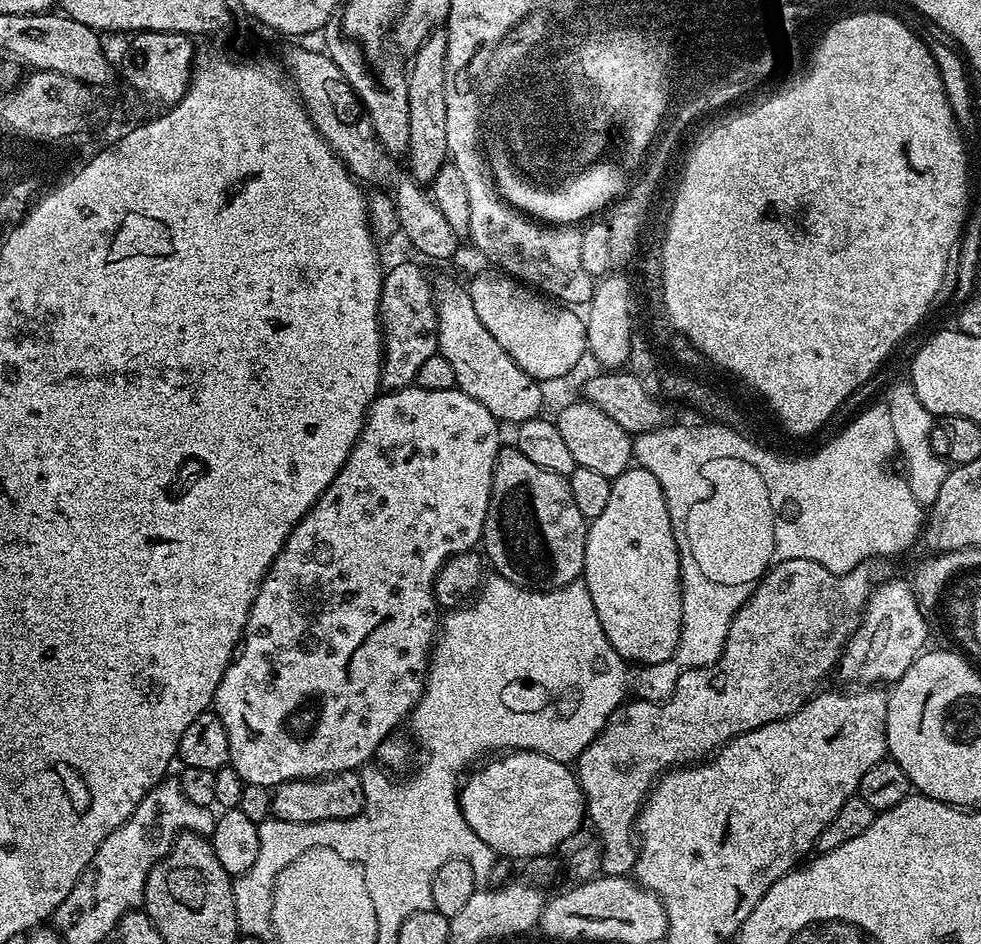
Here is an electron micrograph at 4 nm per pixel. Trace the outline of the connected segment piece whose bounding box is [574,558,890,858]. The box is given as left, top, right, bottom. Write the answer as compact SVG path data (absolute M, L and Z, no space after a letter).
M802 558L782 560L773 564L768 569L767 574L762 577L760 583L756 585L756 589L752 591L752 597L740 607L738 614L730 622L728 641L724 643L724 649L716 664L711 664L705 668L683 669L678 678L678 682L674 686L674 690L666 700L657 702L655 700L632 698L616 708L614 714L610 714L610 718L606 722L604 729L594 738L594 742L590 742L590 746L586 746L586 750L582 750L582 754L574 761L576 781L579 782L580 790L584 795L584 807L586 809L587 819L590 821L590 824L596 827L596 832L600 835L600 838L603 838L603 841L618 842L620 848L624 848L624 854L628 854L628 858L636 858L636 849L638 847L637 841L634 839L636 818L640 814L640 808L644 804L645 798L648 797L648 793L651 792L653 784L656 783L661 774L680 765L687 766L693 762L703 761L705 758L711 757L717 750L723 748L735 736L746 734L763 724L769 724L775 720L793 716L799 708L803 708L804 704L812 699L814 693L821 687L819 684L831 672L833 675L834 669L839 665L840 655L844 652L844 647L847 646L848 639L853 636L856 628L860 625L864 608L868 605L868 600L872 596L872 589L877 584L883 584L885 580L889 579L890 572L888 572L888 564L889 561L887 559L873 558L864 560L860 564L853 564L851 570L843 574L831 572L830 570L826 570L826 566L822 566L818 562L803 560Z

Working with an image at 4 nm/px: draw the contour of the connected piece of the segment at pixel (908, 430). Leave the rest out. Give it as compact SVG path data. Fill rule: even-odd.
M893 383L886 393L888 393L886 403L890 410L890 422L896 439L896 451L899 459L904 459L903 471L910 486L910 494L914 494L914 498L921 506L931 506L938 498L938 490L942 490L942 482L946 482L950 471L945 457L937 449L937 453L932 449L934 417L926 410L926 406L922 406L922 402L918 402L918 394L914 394L911 383L896 385Z

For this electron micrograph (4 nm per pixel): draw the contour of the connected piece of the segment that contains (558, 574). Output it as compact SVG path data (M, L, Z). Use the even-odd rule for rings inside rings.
M516 446L501 447L496 459L482 537L483 555L491 567L492 564L496 567L493 568L495 575L523 588L533 588L536 592L549 592L575 584L584 574L587 537L588 524L582 510L578 510L578 505L574 503L574 494L570 494L567 479L532 462Z

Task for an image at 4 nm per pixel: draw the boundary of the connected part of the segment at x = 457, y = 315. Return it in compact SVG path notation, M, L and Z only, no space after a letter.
M452 280L445 284L437 283L434 299L438 352L454 369L456 387L470 394L470 398L482 402L493 418L505 425L517 426L539 417L542 412L540 407L544 404L544 392L540 389L543 387L533 376L526 374L526 370L522 370L522 366L518 366L518 362L514 362L514 358L510 358L510 354L498 346L498 338L494 338L494 334L482 326L467 287Z

